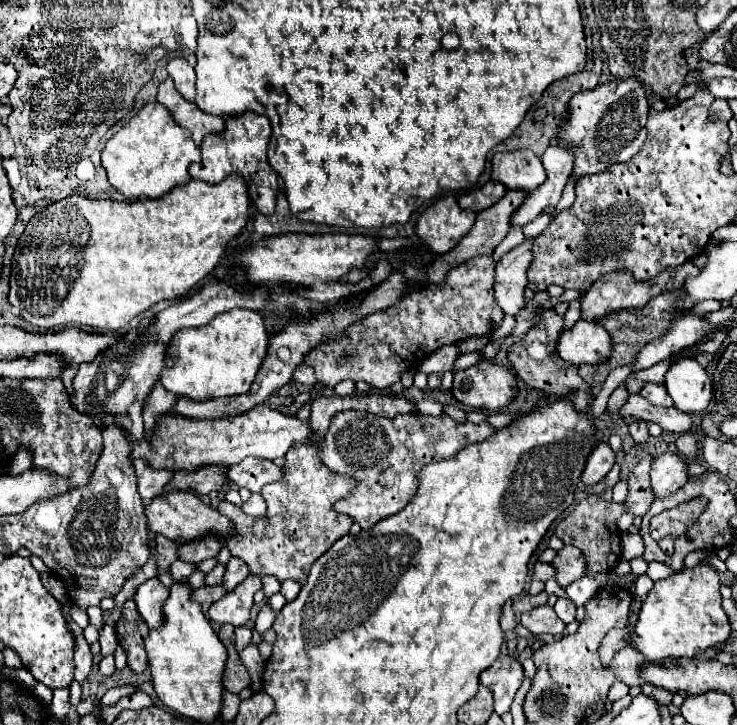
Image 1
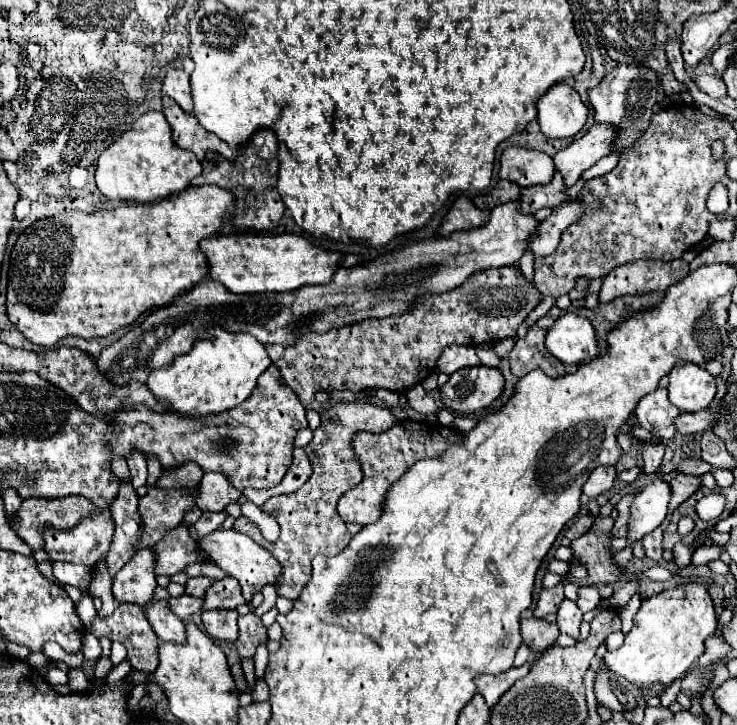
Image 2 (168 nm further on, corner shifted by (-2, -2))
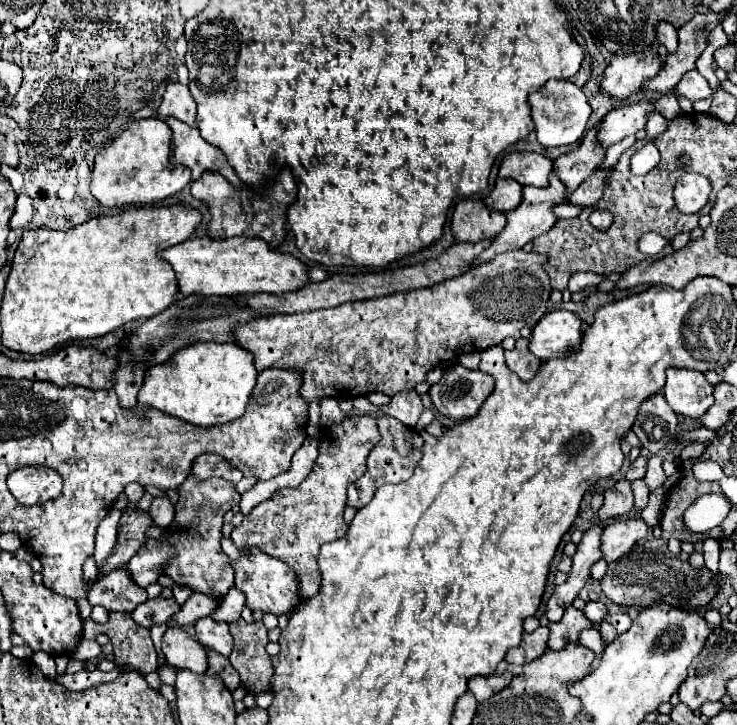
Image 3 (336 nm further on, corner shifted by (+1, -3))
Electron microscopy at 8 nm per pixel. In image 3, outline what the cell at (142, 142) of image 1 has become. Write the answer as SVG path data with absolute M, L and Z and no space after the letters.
M146 118L136 120L124 130L108 148L96 154L90 192L104 206L128 204L156 204L192 182L184 166L170 162L172 130L164 120Z

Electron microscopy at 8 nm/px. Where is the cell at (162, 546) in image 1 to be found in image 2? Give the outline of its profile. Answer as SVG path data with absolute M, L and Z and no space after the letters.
M141 549L123 565L113 579L113 597L117 603L147 605L157 587L155 581L155 559L151 549Z

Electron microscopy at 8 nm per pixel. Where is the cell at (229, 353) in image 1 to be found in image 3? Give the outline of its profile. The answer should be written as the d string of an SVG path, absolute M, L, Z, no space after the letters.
M196 342L196 344L190 344L174 352L168 358L168 362L156 364L152 366L152 370L148 370L148 378L144 378L144 386L140 388L140 394L138 394L138 406L156 408L170 416L186 420L194 426L226 424L226 422L240 418L246 412L246 404L256 386L256 378L258 378L258 370L252 364L252 354L248 354L248 350L240 350L240 346L230 344L230 342L226 344Z

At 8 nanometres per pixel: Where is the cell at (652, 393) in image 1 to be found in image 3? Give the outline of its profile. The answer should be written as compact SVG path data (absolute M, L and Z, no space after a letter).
M654 394L640 404L632 430L640 438L640 444L652 454L656 454L658 450L674 442L676 426L678 416L670 410L666 398L662 394Z

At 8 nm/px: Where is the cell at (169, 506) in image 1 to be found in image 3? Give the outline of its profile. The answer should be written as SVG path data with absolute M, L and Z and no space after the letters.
M254 546L254 548L248 548L246 552L240 552L238 560L230 560L230 566L234 568L236 588L244 592L246 606L252 612L262 610L262 612L272 612L274 616L278 616L278 614L288 614L298 604L300 600L298 578L294 570L282 560L276 560Z

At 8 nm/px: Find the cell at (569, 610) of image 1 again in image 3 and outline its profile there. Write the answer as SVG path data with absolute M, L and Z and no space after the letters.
M568 606L564 610L564 618L560 622L550 622L550 638L548 638L548 648L550 650L562 650L566 644L578 642L578 632L584 628L590 628L592 622L584 616L582 610L576 610L574 606Z

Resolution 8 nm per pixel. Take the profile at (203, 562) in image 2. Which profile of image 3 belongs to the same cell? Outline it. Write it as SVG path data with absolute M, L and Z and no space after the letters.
M188 476L178 488L176 518L168 528L152 526L148 538L168 536L166 540L176 548L178 556L166 564L164 574L168 574L176 584L188 586L194 592L204 592L210 596L224 596L234 586L234 572L228 564L228 556L220 548L222 540L222 516L240 502L240 494L230 482L222 478L210 478L198 482L194 476Z

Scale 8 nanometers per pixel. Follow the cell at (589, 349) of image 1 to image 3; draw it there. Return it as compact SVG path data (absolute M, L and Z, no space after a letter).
M568 310L546 314L532 330L530 352L542 362L548 358L566 358L580 350L582 320Z

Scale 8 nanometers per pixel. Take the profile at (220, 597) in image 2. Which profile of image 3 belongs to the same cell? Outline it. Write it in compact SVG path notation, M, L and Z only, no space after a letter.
M192 594L184 604L182 610L172 618L178 626L186 626L186 624L194 624L200 618L206 618L212 614L212 610L216 610L216 606L220 606L220 598L208 598L206 594Z

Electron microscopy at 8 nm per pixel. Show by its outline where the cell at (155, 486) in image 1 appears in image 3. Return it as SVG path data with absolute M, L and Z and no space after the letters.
M202 454L192 464L192 474L196 480L208 480L208 478L224 478L232 484L238 484L242 480L240 470L232 468L224 458L216 454Z

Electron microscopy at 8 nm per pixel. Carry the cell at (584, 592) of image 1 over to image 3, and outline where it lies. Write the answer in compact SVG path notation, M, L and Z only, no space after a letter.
M588 600L586 606L584 606L584 614L588 620L592 622L604 622L606 614L608 614L608 608L604 602L594 602L594 600Z

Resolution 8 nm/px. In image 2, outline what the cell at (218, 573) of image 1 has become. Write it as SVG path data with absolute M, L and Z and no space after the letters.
M195 577L195 579L189 579L187 581L187 585L185 585L185 593L189 593L189 595L195 595L195 597L203 597L203 593L205 593L205 589L211 585L213 581L209 581L207 577Z

